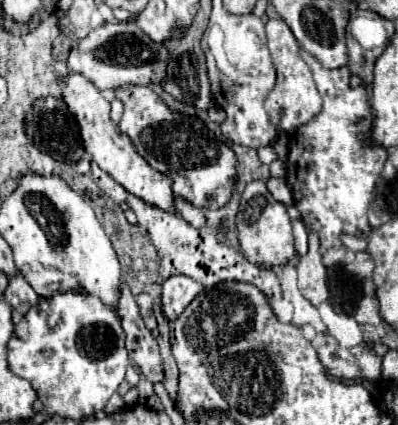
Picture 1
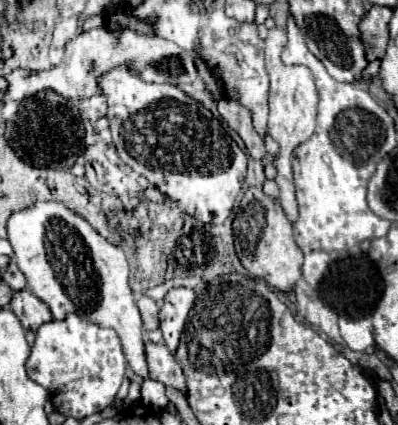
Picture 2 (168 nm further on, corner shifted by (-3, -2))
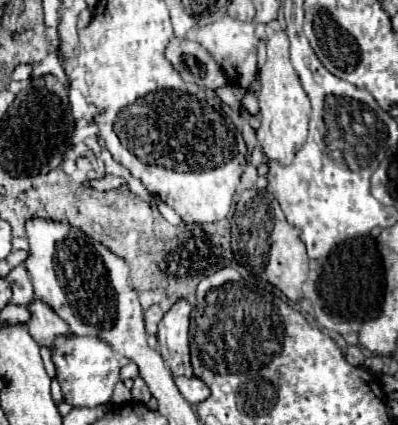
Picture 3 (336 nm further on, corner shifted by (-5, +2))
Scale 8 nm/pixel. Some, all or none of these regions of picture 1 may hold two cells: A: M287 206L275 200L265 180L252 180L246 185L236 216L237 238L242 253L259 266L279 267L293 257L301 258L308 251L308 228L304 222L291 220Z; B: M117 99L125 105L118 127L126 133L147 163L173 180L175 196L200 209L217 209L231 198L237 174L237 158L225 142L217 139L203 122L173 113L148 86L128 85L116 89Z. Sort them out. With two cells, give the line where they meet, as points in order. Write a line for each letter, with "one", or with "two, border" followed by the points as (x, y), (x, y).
A: two, border (291, 220), (293, 246), (296, 256)
B: one

